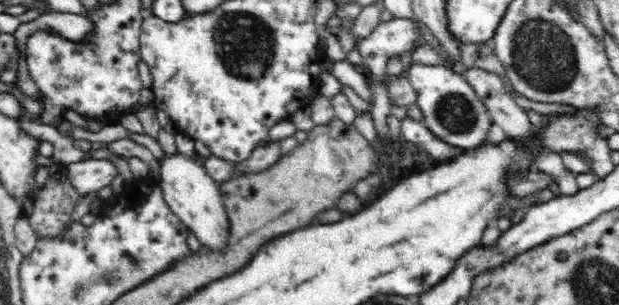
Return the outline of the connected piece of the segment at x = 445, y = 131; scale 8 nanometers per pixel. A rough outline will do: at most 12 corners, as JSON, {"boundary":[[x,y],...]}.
{"boundary":[[410,66],[423,124],[463,150],[488,139],[487,106],[462,74]]}

